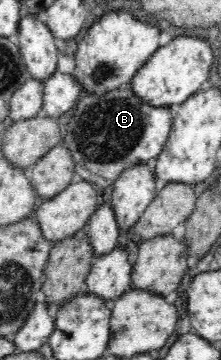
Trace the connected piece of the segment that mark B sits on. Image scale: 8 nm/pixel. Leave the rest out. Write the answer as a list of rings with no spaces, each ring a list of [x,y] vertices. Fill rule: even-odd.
[[[130,83],[104,95],[84,92],[75,108],[62,142],[71,151],[77,175],[99,188],[113,184],[128,167],[148,163],[162,153],[174,112],[170,108],[144,103],[134,93]]]

